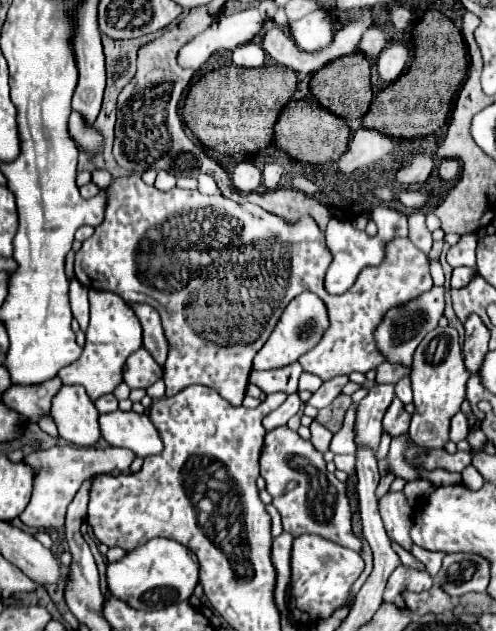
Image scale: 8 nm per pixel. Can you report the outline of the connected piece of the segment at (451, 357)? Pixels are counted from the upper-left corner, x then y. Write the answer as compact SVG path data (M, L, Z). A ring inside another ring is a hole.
M437 327L419 343L411 371L415 413L409 427L409 435L417 445L431 449L445 447L445 443L449 441L447 425L455 415L455 411L459 411L461 403L465 401L465 387L469 377L471 373L463 363L459 335L453 327Z

